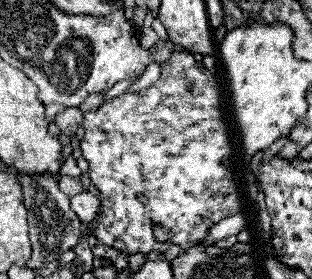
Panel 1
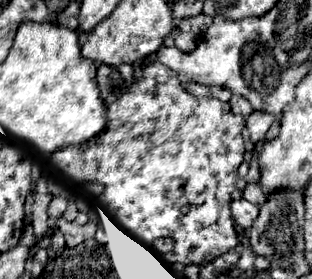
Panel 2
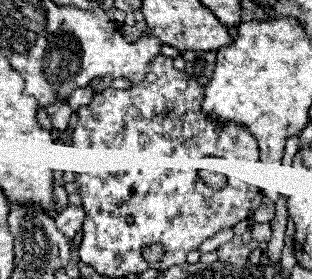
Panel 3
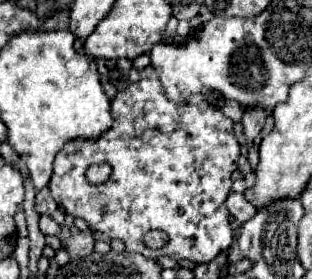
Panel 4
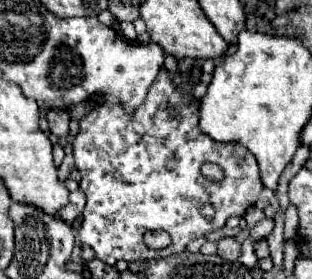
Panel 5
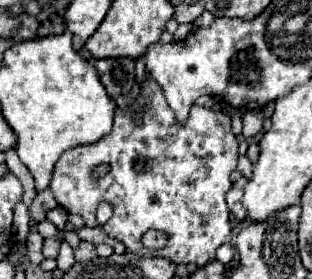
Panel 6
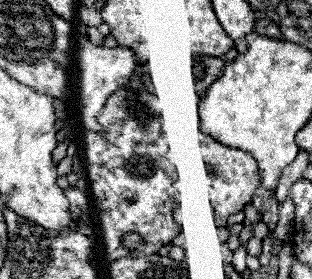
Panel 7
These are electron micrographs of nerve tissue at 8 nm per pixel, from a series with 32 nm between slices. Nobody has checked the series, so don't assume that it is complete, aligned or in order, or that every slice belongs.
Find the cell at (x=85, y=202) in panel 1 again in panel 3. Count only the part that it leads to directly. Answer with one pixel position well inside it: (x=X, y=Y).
(x=70, y=221)

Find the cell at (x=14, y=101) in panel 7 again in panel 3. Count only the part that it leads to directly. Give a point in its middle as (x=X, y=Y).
(x=5, y=120)

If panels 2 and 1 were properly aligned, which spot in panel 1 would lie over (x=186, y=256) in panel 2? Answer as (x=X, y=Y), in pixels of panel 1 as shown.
(x=142, y=248)

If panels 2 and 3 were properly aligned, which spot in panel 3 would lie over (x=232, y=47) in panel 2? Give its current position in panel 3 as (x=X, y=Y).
(x=87, y=38)

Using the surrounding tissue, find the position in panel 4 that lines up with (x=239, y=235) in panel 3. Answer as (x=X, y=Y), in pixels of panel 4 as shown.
(x=71, y=226)

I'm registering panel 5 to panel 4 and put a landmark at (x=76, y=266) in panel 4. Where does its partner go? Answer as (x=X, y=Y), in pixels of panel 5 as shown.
(x=235, y=266)

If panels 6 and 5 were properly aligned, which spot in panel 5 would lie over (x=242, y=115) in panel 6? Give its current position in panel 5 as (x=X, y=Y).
(x=69, y=115)

